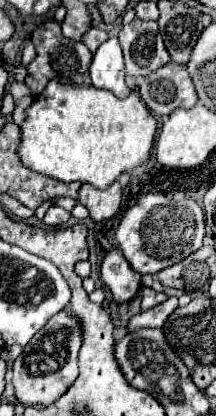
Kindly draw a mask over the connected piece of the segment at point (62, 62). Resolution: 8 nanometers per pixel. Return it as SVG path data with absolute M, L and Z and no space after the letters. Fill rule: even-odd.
M47 19L41 25L37 25L31 33L31 41L35 45L35 59L27 65L27 77L25 85L31 89L33 95L39 95L45 89L45 83L51 79L59 79L61 83L69 85L81 85L85 83L85 77L89 75L91 65L91 51L83 43L75 43L71 39L65 39L61 35L61 25L55 19Z

